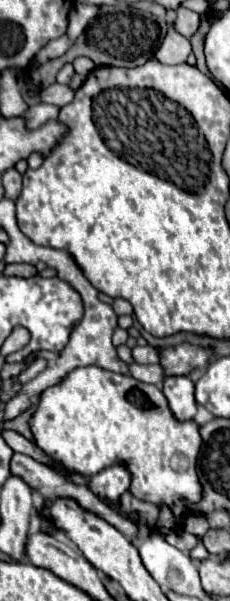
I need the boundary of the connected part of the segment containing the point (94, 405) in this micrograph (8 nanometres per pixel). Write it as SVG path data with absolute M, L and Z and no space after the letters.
M79 366L67 372L57 384L41 392L35 412L29 418L29 428L37 446L71 472L81 472L83 476L91 478L93 474L119 460L127 462L133 476L129 490L137 498L153 502L157 506L169 504L177 516L177 522L183 522L189 514L187 504L193 504L201 498L201 484L197 478L197 454L201 448L199 426L193 420L175 420L161 388L153 384L137 382L133 376L115 374L99 366Z

